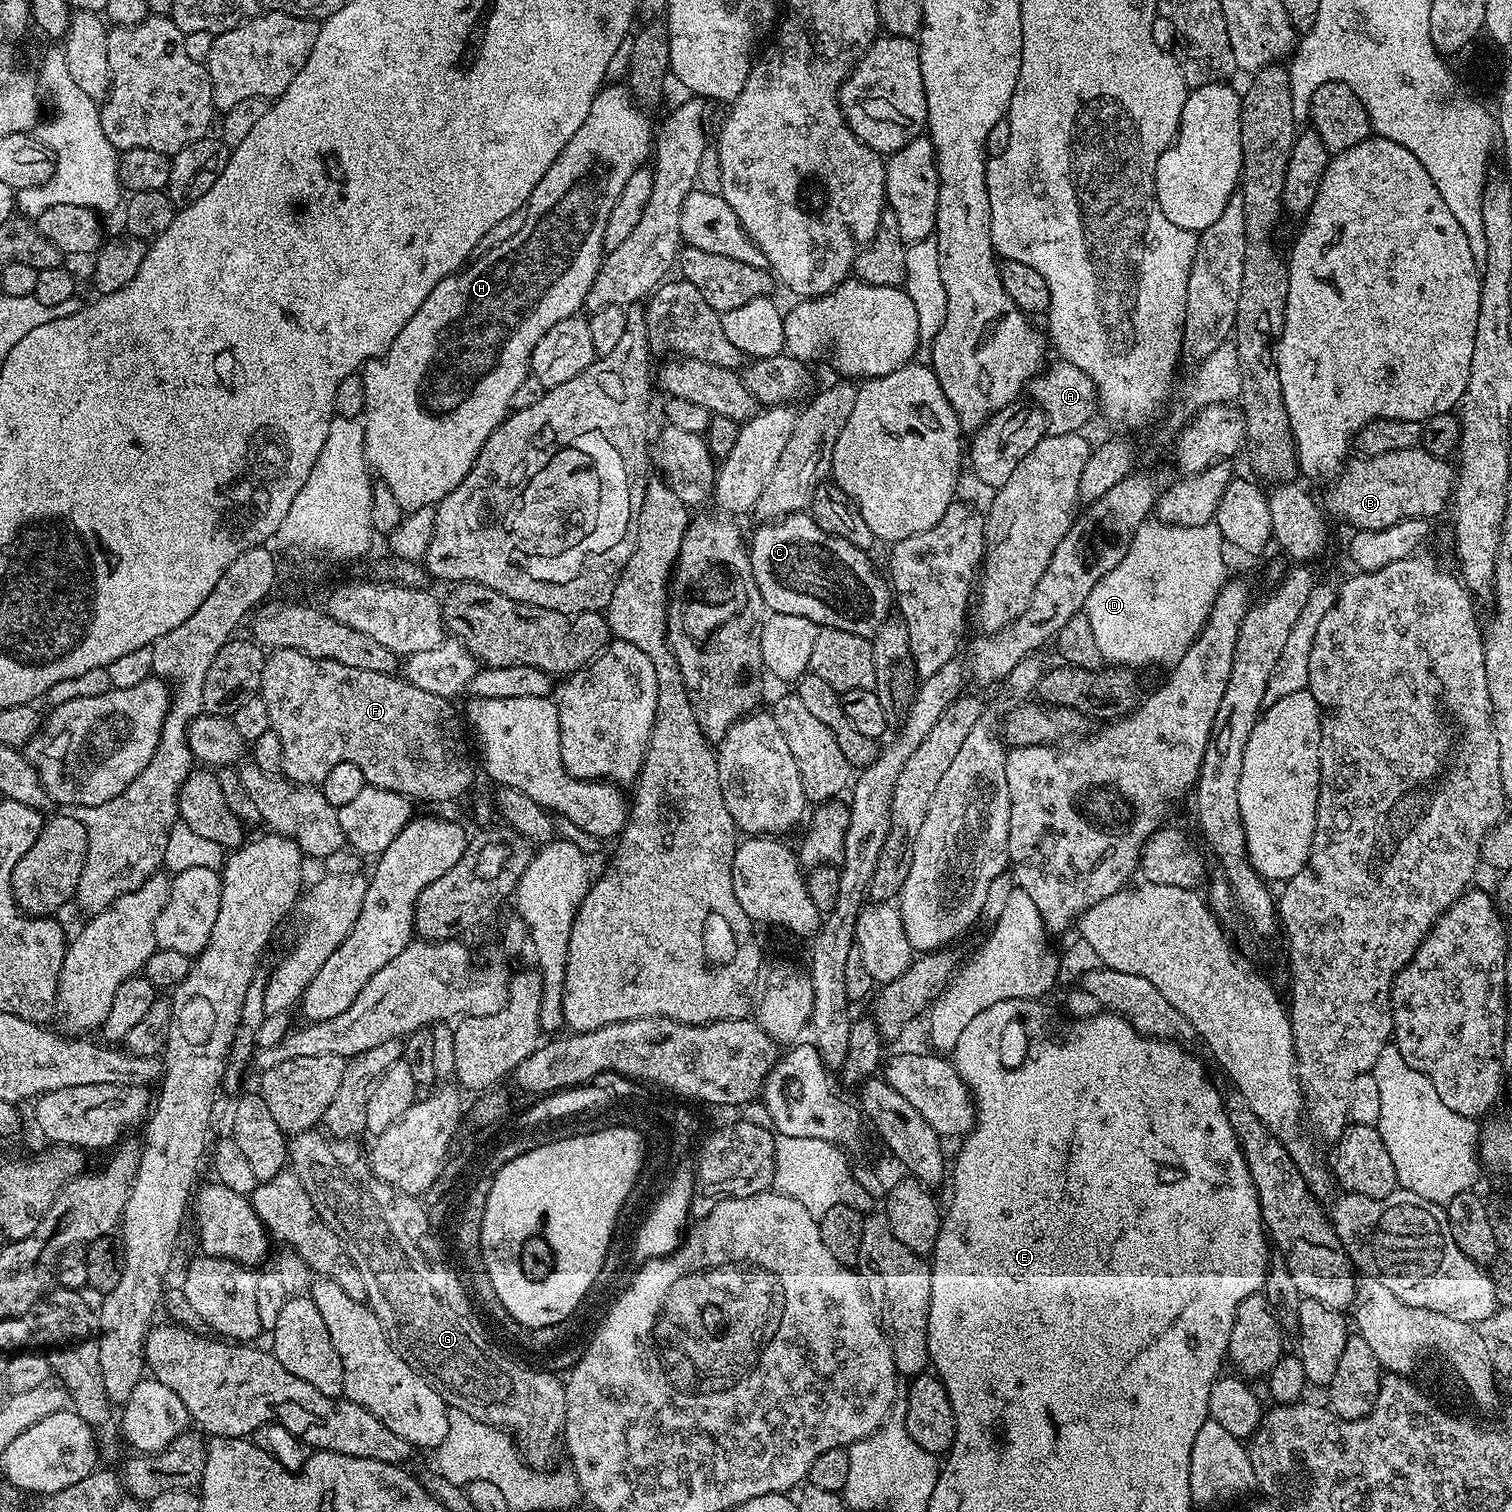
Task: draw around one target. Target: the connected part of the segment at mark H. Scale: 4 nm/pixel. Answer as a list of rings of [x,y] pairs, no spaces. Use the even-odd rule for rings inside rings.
[[[605,86],[601,88],[594,102],[590,102],[590,114],[586,114],[586,122],[578,126],[574,138],[566,142],[562,154],[554,158],[554,166],[550,166],[550,170],[542,174],[542,182],[538,182],[534,194],[528,199],[522,230],[518,230],[514,238],[502,242],[502,246],[494,246],[494,250],[479,253],[475,259],[465,264],[453,276],[442,278],[442,282],[438,282],[438,286],[430,290],[426,302],[418,306],[414,318],[410,318],[410,322],[402,326],[398,338],[394,338],[394,342],[385,350],[384,355],[369,360],[364,365],[362,369],[365,382],[365,406],[362,415],[364,453],[368,459],[369,469],[378,477],[379,483],[390,486],[390,494],[398,498],[398,502],[405,510],[430,508],[439,504],[442,498],[446,498],[460,485],[462,478],[466,478],[466,474],[470,474],[470,470],[476,465],[476,459],[486,438],[490,438],[490,434],[494,434],[498,425],[510,415],[514,390],[518,390],[518,386],[522,386],[522,382],[530,375],[532,351],[534,346],[538,346],[538,338],[542,338],[542,334],[546,334],[550,326],[558,326],[558,322],[577,315],[581,311],[580,307],[582,309],[585,307],[588,291],[590,286],[594,286],[594,278],[600,269],[600,261],[605,255],[606,218],[610,218],[610,210],[614,210],[614,202],[618,202],[618,194],[622,194],[622,186],[626,186],[626,178],[630,178],[630,174],[634,174],[636,169],[649,159],[654,148],[654,124],[648,121],[648,116],[649,113],[636,103],[627,87]]]

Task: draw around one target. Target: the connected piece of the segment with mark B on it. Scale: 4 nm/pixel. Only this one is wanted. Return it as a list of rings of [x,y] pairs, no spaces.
[[[1417,446],[1406,450],[1394,450],[1386,454],[1360,458],[1357,464],[1349,463],[1335,477],[1332,489],[1322,499],[1323,507],[1329,517],[1337,516],[1345,520],[1352,530],[1366,531],[1384,530],[1386,527],[1402,523],[1406,519],[1425,519],[1432,516],[1445,515],[1450,501],[1454,496],[1458,472],[1455,467],[1448,465],[1449,461],[1442,456],[1436,456],[1427,447]]]

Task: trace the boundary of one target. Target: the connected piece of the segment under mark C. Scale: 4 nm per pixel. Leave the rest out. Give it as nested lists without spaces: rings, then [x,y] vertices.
[[[807,511],[791,512],[779,520],[761,523],[759,527],[752,540],[750,536],[748,557],[758,594],[762,594],[765,609],[769,613],[798,615],[808,618],[820,628],[846,630],[850,634],[869,638],[875,636],[876,631],[890,619],[888,607],[893,607],[894,596],[889,581],[881,573],[881,577],[876,573],[875,566],[868,561],[869,553],[865,549],[855,548],[842,538],[826,534],[813,522]]]

